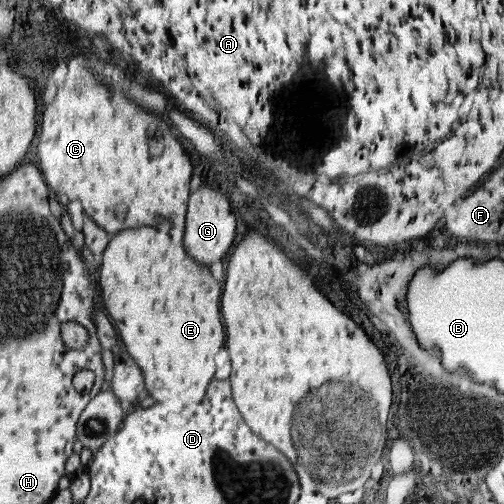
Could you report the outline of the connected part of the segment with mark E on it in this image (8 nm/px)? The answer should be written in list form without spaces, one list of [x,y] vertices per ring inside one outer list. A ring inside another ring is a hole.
[[[141,226],[136,228],[126,228],[122,232],[118,232],[110,244],[106,246],[106,254],[103,254],[103,258],[99,262],[98,276],[100,280],[100,288],[102,288],[102,300],[105,302],[107,310],[110,310],[108,318],[112,322],[112,326],[118,330],[119,342],[124,344],[128,356],[138,364],[138,366],[144,372],[145,388],[148,389],[149,396],[154,398],[155,402],[172,402],[172,406],[180,404],[180,406],[188,406],[188,404],[198,404],[202,398],[205,398],[206,388],[208,388],[208,382],[212,380],[214,376],[214,370],[216,370],[216,364],[214,364],[214,356],[216,352],[224,346],[224,326],[222,326],[222,316],[220,316],[220,294],[222,294],[222,288],[220,288],[220,282],[212,276],[212,272],[206,268],[206,266],[200,266],[198,262],[194,262],[186,250],[184,250],[183,244],[184,236],[182,240],[178,240],[178,236],[168,236],[167,232],[162,232],[160,229],[151,226]]]

